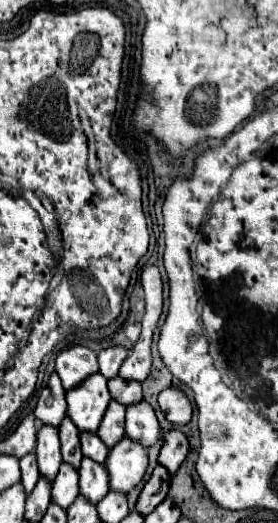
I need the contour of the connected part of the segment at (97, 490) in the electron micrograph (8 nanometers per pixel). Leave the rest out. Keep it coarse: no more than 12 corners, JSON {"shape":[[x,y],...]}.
{"shape":[[83,459],[79,495],[97,505],[109,493],[103,465]]}

